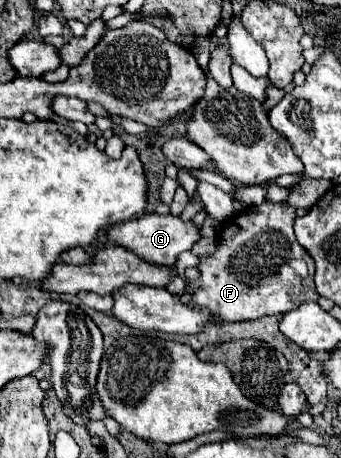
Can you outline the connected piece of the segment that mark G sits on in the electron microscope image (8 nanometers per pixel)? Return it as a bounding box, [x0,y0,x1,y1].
[108,213,202,265]

